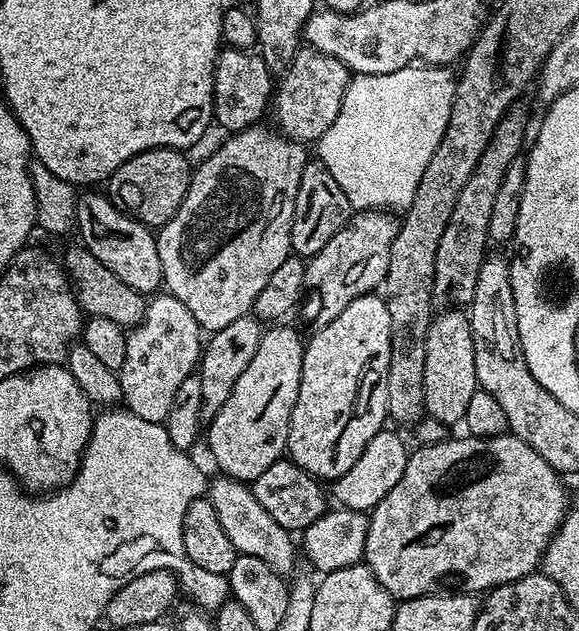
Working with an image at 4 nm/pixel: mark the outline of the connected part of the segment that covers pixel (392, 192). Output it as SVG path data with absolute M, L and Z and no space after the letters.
M413 66L394 70L394 74L353 75L342 98L342 110L334 118L334 126L322 134L318 142L318 158L330 175L342 186L342 194L356 210L407 210L414 202L422 173L434 158L446 122L450 122L450 106L454 102L457 77L444 66Z

